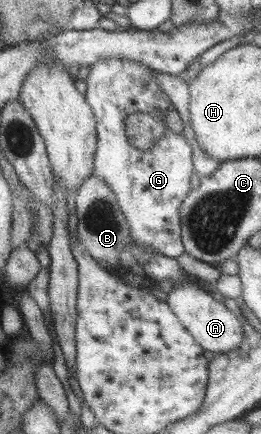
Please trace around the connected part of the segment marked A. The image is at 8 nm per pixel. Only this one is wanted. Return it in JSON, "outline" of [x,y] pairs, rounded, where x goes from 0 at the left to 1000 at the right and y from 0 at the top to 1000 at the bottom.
{"outline":[[[762,647],[686,654],[644,671],[644,705],[659,719],[690,735],[713,760],[747,776],[747,786],[797,811],[828,816],[870,816],[885,806],[904,806],[935,783],[927,744],[920,735],[866,710],[858,698],[828,691],[808,675],[793,671],[782,654]]]}

